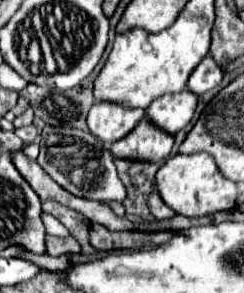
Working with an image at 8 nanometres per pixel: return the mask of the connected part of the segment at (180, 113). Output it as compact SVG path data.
M182 90L176 94L166 94L156 98L148 110L146 116L160 128L164 128L170 134L180 132L194 116L198 104L198 96L190 90Z

